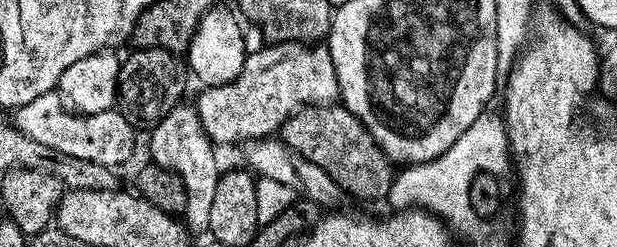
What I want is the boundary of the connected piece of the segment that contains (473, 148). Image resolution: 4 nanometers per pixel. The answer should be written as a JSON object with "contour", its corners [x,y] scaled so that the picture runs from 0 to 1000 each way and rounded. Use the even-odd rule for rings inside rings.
{"contour":[[[788,449],[776,466],[776,482],[770,482],[770,498],[763,498],[763,514],[757,530],[750,530],[750,547],[744,547],[744,563],[737,563],[733,615],[720,619],[715,636],[699,644],[684,668],[666,668],[652,680],[637,721],[627,830],[632,830],[632,850],[637,854],[655,854],[681,838],[713,879],[729,931],[760,927],[770,907],[770,883],[763,854],[763,822],[759,806],[750,806],[750,785],[760,785],[763,741],[776,704],[793,700],[797,717],[812,725],[817,721],[815,709],[823,684],[827,696],[828,623],[822,583],[818,478],[810,453],[797,457],[797,449]]]}

